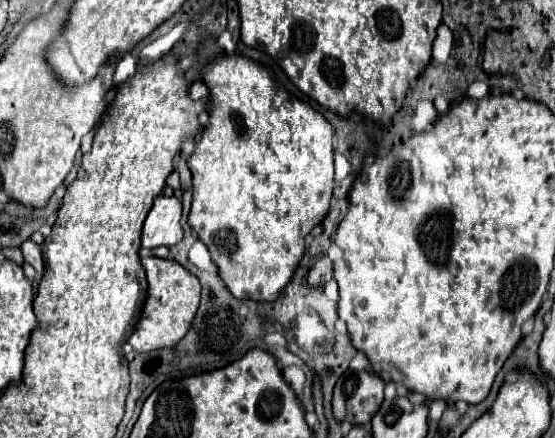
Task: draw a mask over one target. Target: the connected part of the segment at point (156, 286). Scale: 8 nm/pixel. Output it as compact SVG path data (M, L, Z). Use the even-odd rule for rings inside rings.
M144 256L142 266L148 278L148 298L144 304L144 312L136 330L128 338L134 350L150 352L158 348L170 348L178 340L182 340L196 316L200 304L200 282L194 274L190 274L182 264L168 258Z

